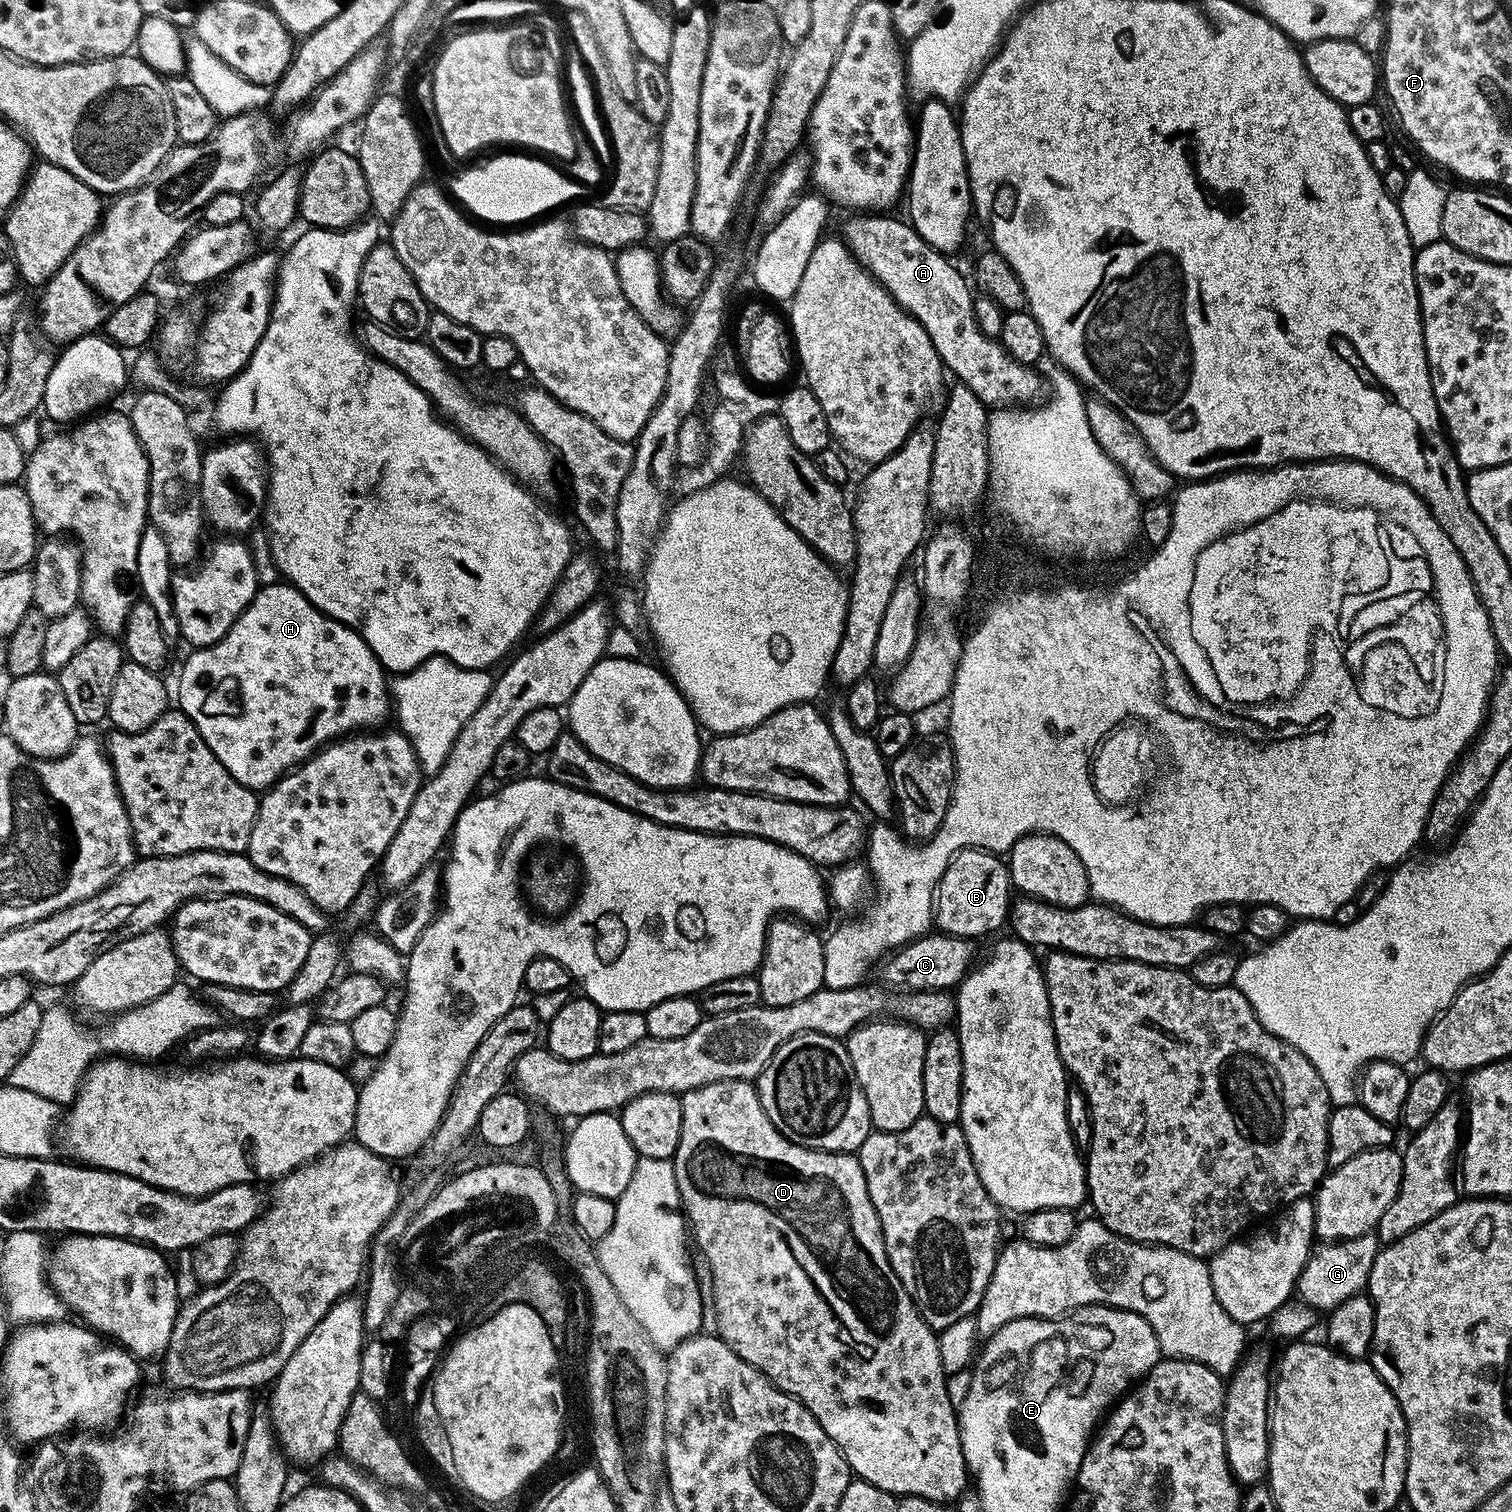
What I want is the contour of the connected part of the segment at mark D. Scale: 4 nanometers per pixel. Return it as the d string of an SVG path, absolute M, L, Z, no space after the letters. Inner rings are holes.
M723 1080L717 1084L707 1084L701 1088L692 1088L689 1092L685 1092L680 1096L680 1105L682 1106L682 1134L678 1138L678 1150L672 1160L672 1165L676 1171L677 1189L680 1192L680 1203L683 1211L686 1213L687 1223L690 1225L691 1233L693 1230L696 1234L696 1238L700 1242L700 1248L704 1251L704 1254L702 1254L703 1259L708 1262L710 1270L713 1272L713 1290L710 1293L710 1304L711 1307L712 1304L716 1307L717 1329L715 1328L715 1331L718 1333L720 1339L726 1342L726 1346L730 1346L730 1350L734 1350L734 1354L738 1354L738 1358L750 1362L761 1374L767 1376L772 1385L776 1388L780 1388L786 1394L793 1396L798 1402L802 1402L807 1406L814 1414L817 1422L826 1430L828 1437L835 1442L840 1453L846 1458L846 1462L848 1463L853 1477L878 1486L878 1490L886 1490L893 1494L921 1496L927 1500L934 1501L936 1504L951 1505L953 1502L959 1501L960 1497L965 1495L967 1488L964 1487L966 1487L967 1484L969 1487L970 1473L968 1464L964 1461L964 1451L962 1450L962 1442L960 1441L958 1408L955 1403L952 1405L952 1396L948 1393L949 1377L946 1375L944 1367L942 1366L940 1342L937 1333L920 1317L920 1311L916 1308L915 1302L912 1301L911 1291L906 1287L901 1273L900 1276L896 1273L896 1271L898 1271L897 1265L894 1263L890 1255L890 1250L886 1246L880 1219L874 1210L874 1206L870 1202L870 1190L866 1182L866 1174L862 1174L859 1155L850 1152L819 1152L813 1148L803 1148L787 1140L774 1126L774 1122L770 1122L770 1118L766 1118L766 1110L762 1110L760 1093L757 1092L755 1083L747 1080Z

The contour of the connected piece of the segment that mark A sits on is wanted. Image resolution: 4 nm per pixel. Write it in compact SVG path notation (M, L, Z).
M852 214L848 221L844 224L844 233L842 233L842 239L848 246L849 252L852 253L853 258L857 260L864 270L872 275L876 281L880 283L882 287L896 299L896 303L912 317L915 323L921 324L921 326L926 330L926 334L930 338L930 342L934 346L934 350L940 356L940 363L945 369L948 368L950 371L956 375L955 379L959 383L966 385L970 390L974 390L974 394L978 394L978 398L986 406L993 406L992 404L1020 404L1016 406L1028 406L1031 400L1036 400L1040 396L1040 376L1035 371L1035 367L1029 366L1027 364L1019 364L1016 359L1006 351L1005 348L1000 345L999 339L993 338L989 333L982 331L978 322L976 321L974 314L974 292L968 289L968 284L964 281L964 276L951 264L949 257L938 251L936 248L932 248L924 239L918 235L914 229L912 229L911 223L907 219L901 218L901 220L895 220L894 217L888 216L892 214Z

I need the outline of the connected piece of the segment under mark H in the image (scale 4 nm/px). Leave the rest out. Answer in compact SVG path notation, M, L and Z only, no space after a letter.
M277 582L272 585L263 586L257 591L250 606L230 626L226 638L222 638L218 643L211 644L208 648L198 648L189 651L189 656L185 658L184 665L180 668L180 685L174 688L174 692L180 695L179 711L184 712L194 722L198 734L214 750L214 754L222 766L238 782L255 792L262 792L273 786L285 773L297 767L305 758L317 753L325 744L343 737L345 734L356 734L361 730L376 730L387 716L390 716L390 688L384 684L385 669L380 667L379 660L370 650L370 646L354 631L347 628L342 622L330 618L325 612L319 612L292 584L287 582Z

